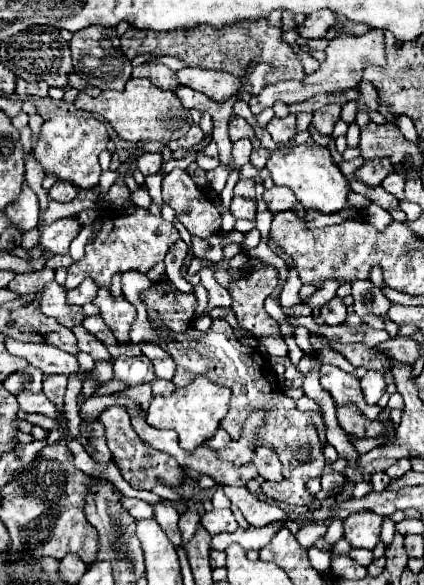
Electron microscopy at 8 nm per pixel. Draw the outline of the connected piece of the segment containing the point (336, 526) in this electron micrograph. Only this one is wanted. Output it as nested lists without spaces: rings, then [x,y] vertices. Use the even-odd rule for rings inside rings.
[[[332,521],[330,525],[328,525],[328,533],[324,535],[324,539],[326,539],[326,549],[330,549],[340,537],[342,537],[342,521]]]

